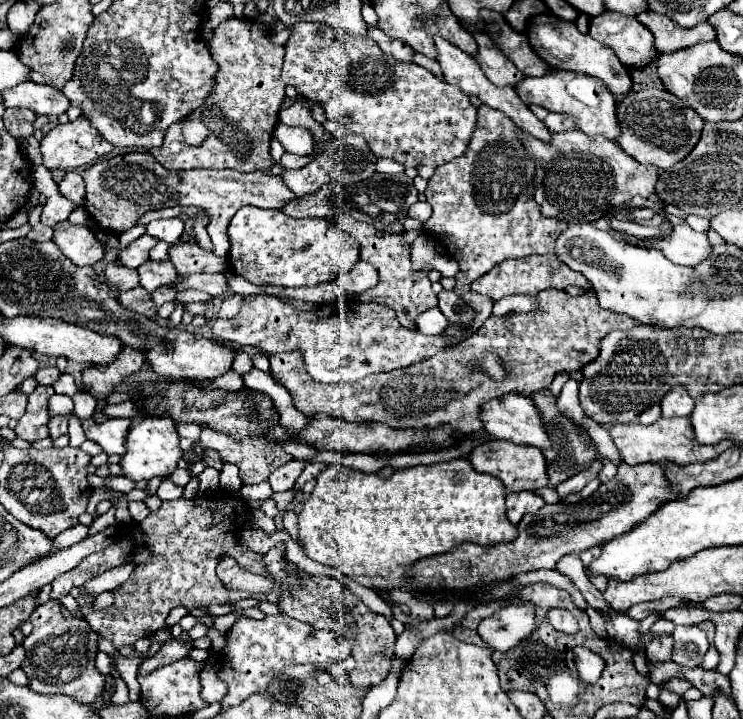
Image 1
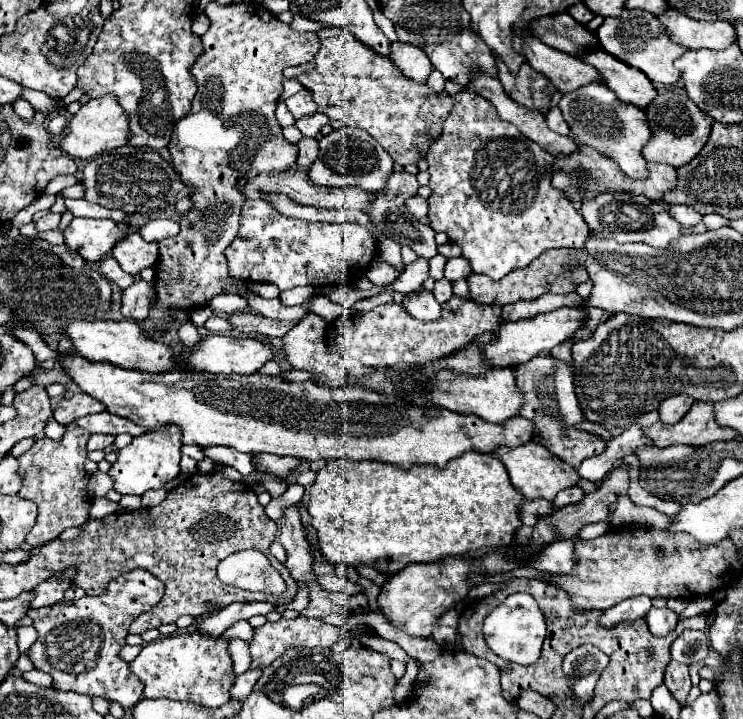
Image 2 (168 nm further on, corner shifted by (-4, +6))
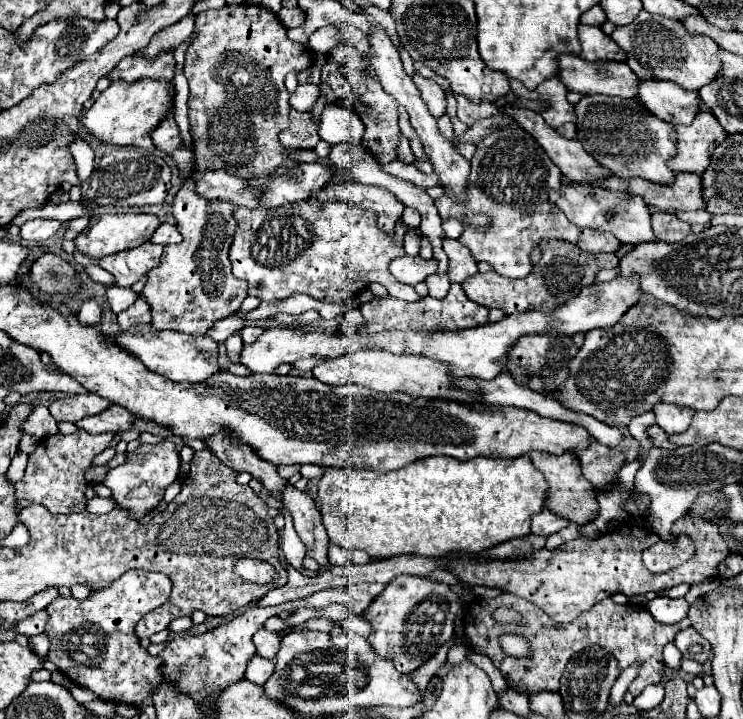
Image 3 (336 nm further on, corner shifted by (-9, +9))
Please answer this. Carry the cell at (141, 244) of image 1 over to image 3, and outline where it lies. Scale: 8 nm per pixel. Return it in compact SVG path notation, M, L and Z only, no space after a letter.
M145 242L137 248L101 258L99 266L103 266L107 272L111 272L117 278L117 286L131 286L159 264L161 254L163 254L163 246Z

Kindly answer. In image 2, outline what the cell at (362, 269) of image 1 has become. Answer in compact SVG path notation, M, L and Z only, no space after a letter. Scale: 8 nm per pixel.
M376 257L376 259L370 263L370 269L366 271L366 277L368 277L374 285L386 287L386 285L394 283L394 281L400 277L400 273L402 273L402 269L392 267L392 265L388 265L386 261L382 261L380 257Z

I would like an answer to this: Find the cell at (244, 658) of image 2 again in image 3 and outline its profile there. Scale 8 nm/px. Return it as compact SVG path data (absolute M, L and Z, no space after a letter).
M255 654L255 656L249 660L249 664L247 664L245 678L247 678L249 682L253 682L253 684L263 686L263 684L267 682L267 678L273 674L273 668L275 668L275 664L273 664L271 660L261 658L261 656Z

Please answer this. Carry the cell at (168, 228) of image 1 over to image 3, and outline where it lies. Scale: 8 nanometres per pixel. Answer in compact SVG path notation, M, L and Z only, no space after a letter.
M163 222L151 236L151 242L157 242L157 244L177 244L181 242L181 232L177 230L175 224L167 224Z

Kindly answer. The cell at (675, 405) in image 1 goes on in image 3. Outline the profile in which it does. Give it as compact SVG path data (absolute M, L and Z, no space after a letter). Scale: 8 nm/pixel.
M657 404L653 408L657 424L667 432L667 434L679 434L683 430L687 430L687 426L691 424L693 418L693 410L687 406L677 406L677 404Z

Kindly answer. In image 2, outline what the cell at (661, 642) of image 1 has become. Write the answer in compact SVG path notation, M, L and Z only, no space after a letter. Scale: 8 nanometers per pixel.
M652 607L648 611L648 615L646 615L646 623L650 627L650 633L656 635L656 637L664 637L670 631L674 631L678 621L680 621L680 617L672 609L668 609L668 607L664 607L664 609Z

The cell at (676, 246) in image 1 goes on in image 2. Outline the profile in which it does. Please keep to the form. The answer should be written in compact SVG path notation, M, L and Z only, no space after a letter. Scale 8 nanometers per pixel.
M600 193L598 197L582 203L580 215L596 235L616 239L618 243L648 243L656 249L666 249L668 243L680 237L682 231L682 225L674 221L668 211L654 213L654 203L644 195L634 197L626 193Z

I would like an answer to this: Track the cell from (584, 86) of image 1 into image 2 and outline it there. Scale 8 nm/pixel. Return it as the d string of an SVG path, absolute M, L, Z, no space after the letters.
M590 83L586 87L580 87L572 95L564 95L558 107L562 109L566 123L570 125L570 131L580 145L594 147L602 155L610 157L632 179L648 177L648 165L642 157L642 145L650 141L650 127L646 125L646 115L642 109L620 101L606 85L598 83Z

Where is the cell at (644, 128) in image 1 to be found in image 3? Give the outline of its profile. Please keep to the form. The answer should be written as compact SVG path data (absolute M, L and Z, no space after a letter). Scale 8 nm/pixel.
M697 112L691 126L675 126L677 130L677 154L667 160L675 172L701 174L719 142L727 132L719 126L711 112Z

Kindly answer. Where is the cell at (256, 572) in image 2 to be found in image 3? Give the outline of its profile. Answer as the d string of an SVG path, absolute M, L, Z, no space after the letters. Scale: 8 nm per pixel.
M239 558L233 566L233 572L245 582L253 584L269 584L275 582L275 568L261 558Z

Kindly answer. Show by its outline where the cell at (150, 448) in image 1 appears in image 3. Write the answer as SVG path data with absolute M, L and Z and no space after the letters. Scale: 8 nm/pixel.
M167 438L159 444L141 444L135 452L127 454L125 464L107 472L103 484L107 488L111 488L113 500L119 506L131 510L133 518L141 518L151 508L155 508L159 504L159 500L165 494L165 488L177 480L179 464L181 464L181 458L179 458L179 450L177 450L175 440Z

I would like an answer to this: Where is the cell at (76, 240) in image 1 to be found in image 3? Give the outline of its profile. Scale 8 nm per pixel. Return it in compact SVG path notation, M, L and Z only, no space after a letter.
M101 214L101 216L91 216L89 226L79 232L75 238L75 246L81 254L101 260L103 256L129 250L135 246L141 246L151 238L151 234L157 230L159 220L155 214Z

